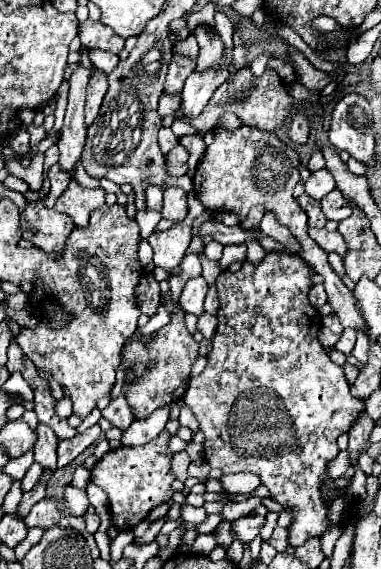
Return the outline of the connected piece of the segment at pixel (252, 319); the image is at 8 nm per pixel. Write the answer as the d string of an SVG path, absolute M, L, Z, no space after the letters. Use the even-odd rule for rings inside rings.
M270 251L266 253L266 257L254 265L250 261L244 261L242 269L238 273L230 273L230 271L222 271L220 277L216 279L216 289L218 289L218 301L220 301L220 311L218 311L218 331L212 339L212 351L208 355L208 365L204 369L204 373L198 379L190 379L184 401L186 405L194 411L198 423L200 423L200 431L206 437L204 443L204 457L208 459L208 463L212 467L220 467L224 473L240 473L240 471L256 471L256 475L262 479L262 485L266 485L274 497L274 501L288 505L290 513L294 515L294 523L290 525L290 545L296 547L296 543L304 543L310 537L322 535L332 521L328 519L328 511L330 511L330 503L322 501L322 481L326 479L326 463L330 459L336 457L338 447L336 447L336 439L347 433L356 419L360 417L360 411L364 411L364 401L356 399L350 395L350 387L348 381L344 377L342 367L338 367L336 363L330 361L330 357L326 355L324 347L318 341L318 331L322 327L320 323L320 313L310 305L308 301L308 291L314 287L312 283L312 275L314 271L302 261L298 259L296 253L288 253L288 251Z

